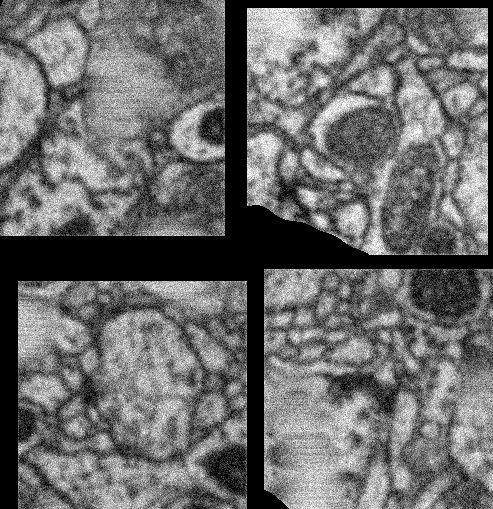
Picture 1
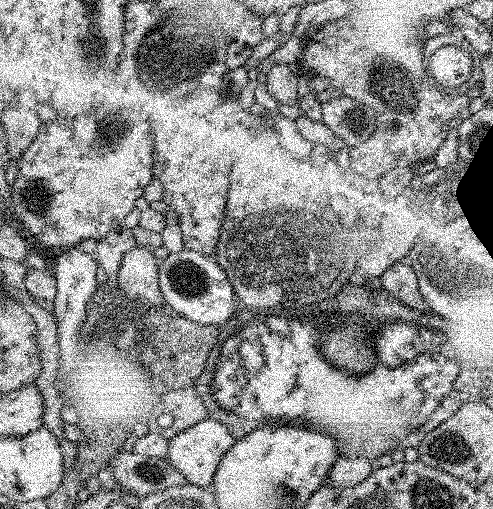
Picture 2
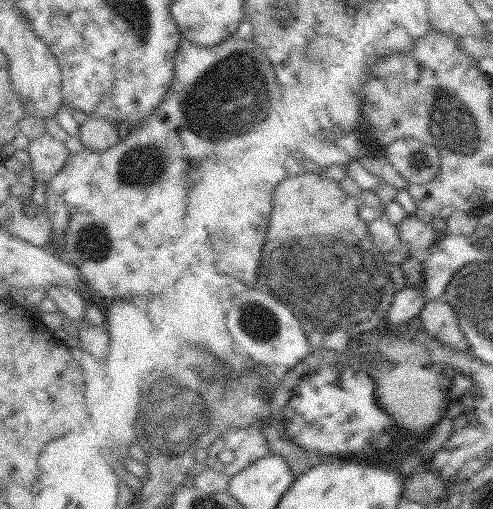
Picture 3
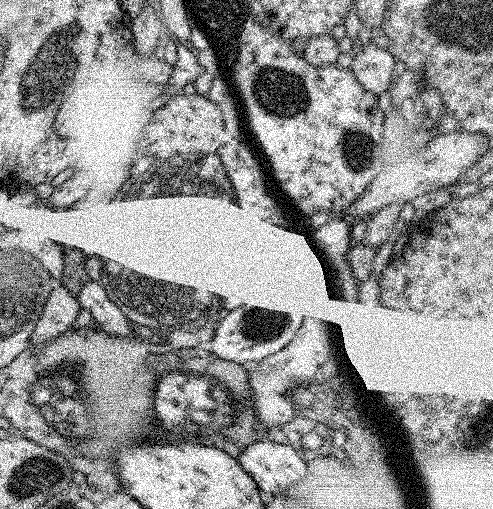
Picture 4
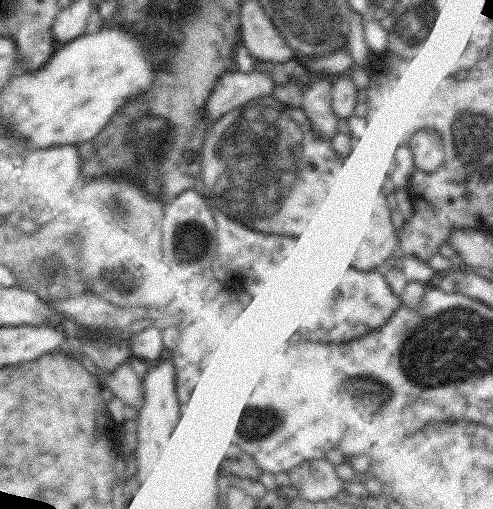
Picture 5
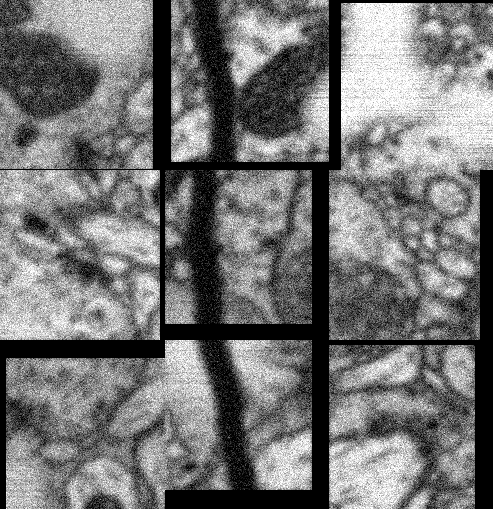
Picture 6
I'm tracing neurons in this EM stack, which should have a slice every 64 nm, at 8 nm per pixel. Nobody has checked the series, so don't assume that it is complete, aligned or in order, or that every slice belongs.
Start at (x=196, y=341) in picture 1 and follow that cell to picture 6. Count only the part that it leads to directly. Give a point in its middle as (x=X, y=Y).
(x=147, y=110)

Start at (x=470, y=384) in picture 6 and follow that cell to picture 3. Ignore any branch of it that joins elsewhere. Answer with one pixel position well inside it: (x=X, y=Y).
(x=439, y=318)

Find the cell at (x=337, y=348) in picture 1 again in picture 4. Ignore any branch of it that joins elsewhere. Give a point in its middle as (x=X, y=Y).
(x=145, y=28)

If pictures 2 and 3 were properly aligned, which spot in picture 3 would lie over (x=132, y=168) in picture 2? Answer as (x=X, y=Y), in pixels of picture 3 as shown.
(x=160, y=210)

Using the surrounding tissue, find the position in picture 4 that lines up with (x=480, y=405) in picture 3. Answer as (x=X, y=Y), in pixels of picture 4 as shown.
(x=54, y=378)

